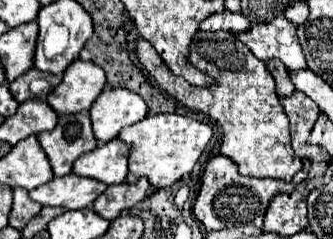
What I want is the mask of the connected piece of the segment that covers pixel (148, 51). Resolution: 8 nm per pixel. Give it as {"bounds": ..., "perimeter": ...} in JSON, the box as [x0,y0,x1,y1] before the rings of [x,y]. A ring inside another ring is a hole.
{"bounds":[137,31,303,181],"perimeter":[[[199,31],[191,43],[189,61],[203,73],[217,79],[215,87],[193,87],[183,77],[175,77],[155,47],[149,41],[137,39],[137,55],[145,69],[157,79],[157,83],[185,107],[201,111],[215,119],[223,129],[221,155],[229,157],[239,173],[249,177],[271,177],[281,181],[291,181],[297,171],[303,169],[299,157],[295,157],[291,147],[289,117],[283,111],[279,95],[275,91],[275,79],[267,65],[259,61],[241,41],[231,33],[205,33]]]}

